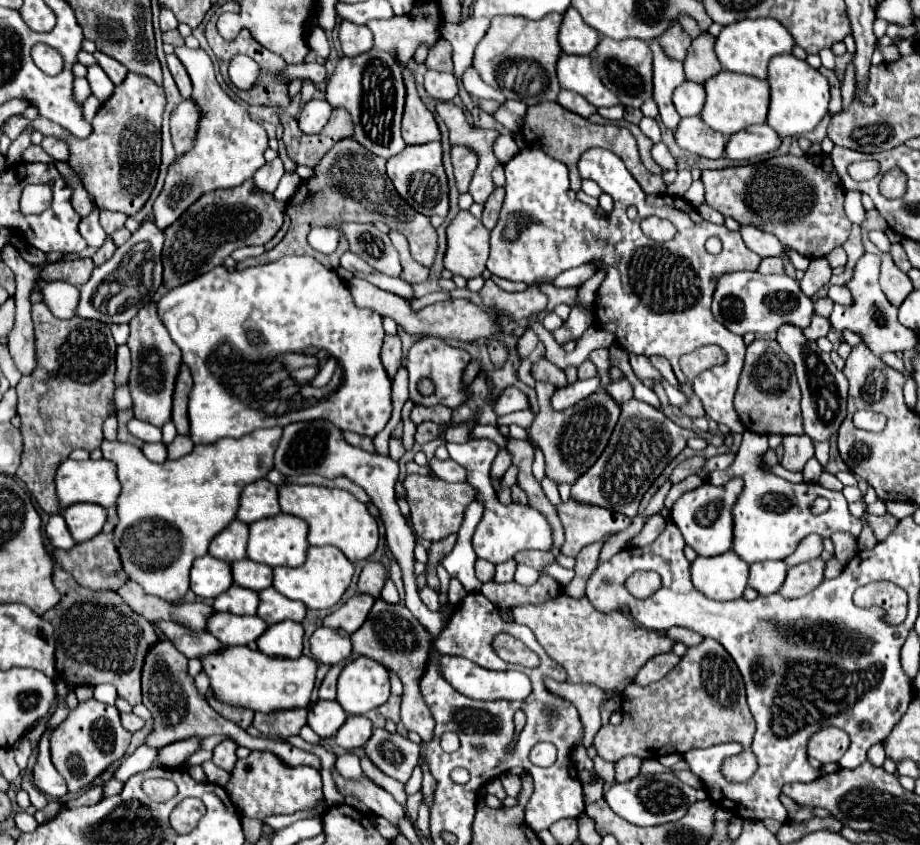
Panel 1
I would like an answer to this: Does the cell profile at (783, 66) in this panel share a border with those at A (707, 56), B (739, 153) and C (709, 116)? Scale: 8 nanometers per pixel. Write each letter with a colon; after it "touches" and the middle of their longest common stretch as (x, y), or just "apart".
A: apart
B: touches (773, 130)
C: touches (768, 100)

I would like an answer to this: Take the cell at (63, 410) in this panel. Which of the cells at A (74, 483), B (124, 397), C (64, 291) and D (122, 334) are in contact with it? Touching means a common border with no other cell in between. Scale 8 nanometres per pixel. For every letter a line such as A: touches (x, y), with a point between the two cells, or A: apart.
A: touches (53, 483)
B: touches (113, 398)
C: touches (54, 314)
D: touches (112, 335)

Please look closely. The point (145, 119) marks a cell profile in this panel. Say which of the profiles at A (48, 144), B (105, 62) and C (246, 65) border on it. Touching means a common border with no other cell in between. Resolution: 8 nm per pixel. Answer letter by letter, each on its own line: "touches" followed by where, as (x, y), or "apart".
A: touches (62, 140)
B: touches (123, 81)
C: apart

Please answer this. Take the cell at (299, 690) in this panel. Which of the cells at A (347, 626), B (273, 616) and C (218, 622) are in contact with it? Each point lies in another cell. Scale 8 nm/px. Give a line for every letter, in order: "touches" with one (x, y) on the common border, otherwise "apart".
A: apart
B: apart
C: touches (234, 645)

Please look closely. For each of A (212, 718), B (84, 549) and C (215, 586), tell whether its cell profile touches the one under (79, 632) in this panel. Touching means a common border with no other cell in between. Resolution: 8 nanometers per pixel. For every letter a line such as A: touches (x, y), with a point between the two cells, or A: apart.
A: touches (141, 669)
B: touches (83, 585)
C: apart

